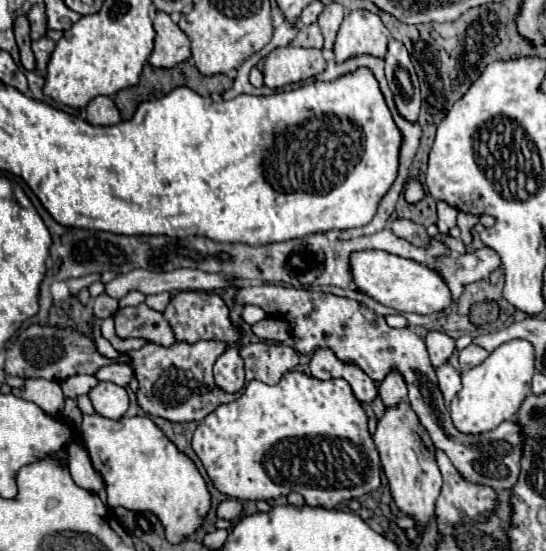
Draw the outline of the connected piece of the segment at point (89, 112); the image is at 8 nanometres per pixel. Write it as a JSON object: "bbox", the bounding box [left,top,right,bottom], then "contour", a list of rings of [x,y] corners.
{"bbox":[86,97,120,125],"contour":[[[94,97],[86,107],[86,119],[92,125],[116,125],[120,123],[120,111],[110,97]]]}

